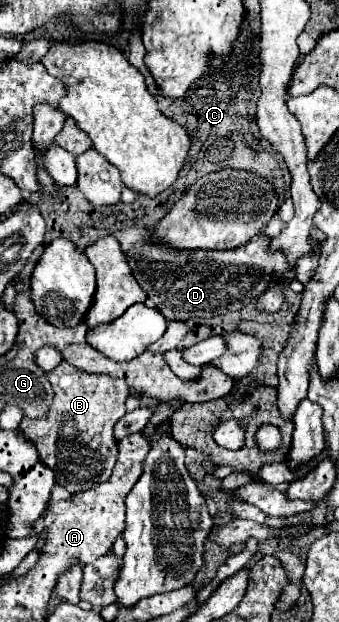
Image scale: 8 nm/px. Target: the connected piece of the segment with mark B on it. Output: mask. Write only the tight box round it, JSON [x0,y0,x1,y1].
[20,360,128,494]

